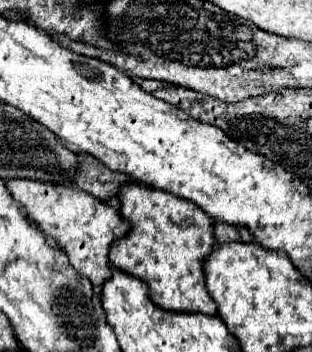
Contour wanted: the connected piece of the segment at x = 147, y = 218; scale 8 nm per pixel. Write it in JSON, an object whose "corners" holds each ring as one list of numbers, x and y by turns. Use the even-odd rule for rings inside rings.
{"corners":[[145,185,121,187,119,199,119,213,131,223,131,231,113,243,109,255,111,265,145,281,149,287,149,299,159,303,165,311,217,315,217,303,209,297,203,275,203,263,215,245,215,221,197,205]]}

